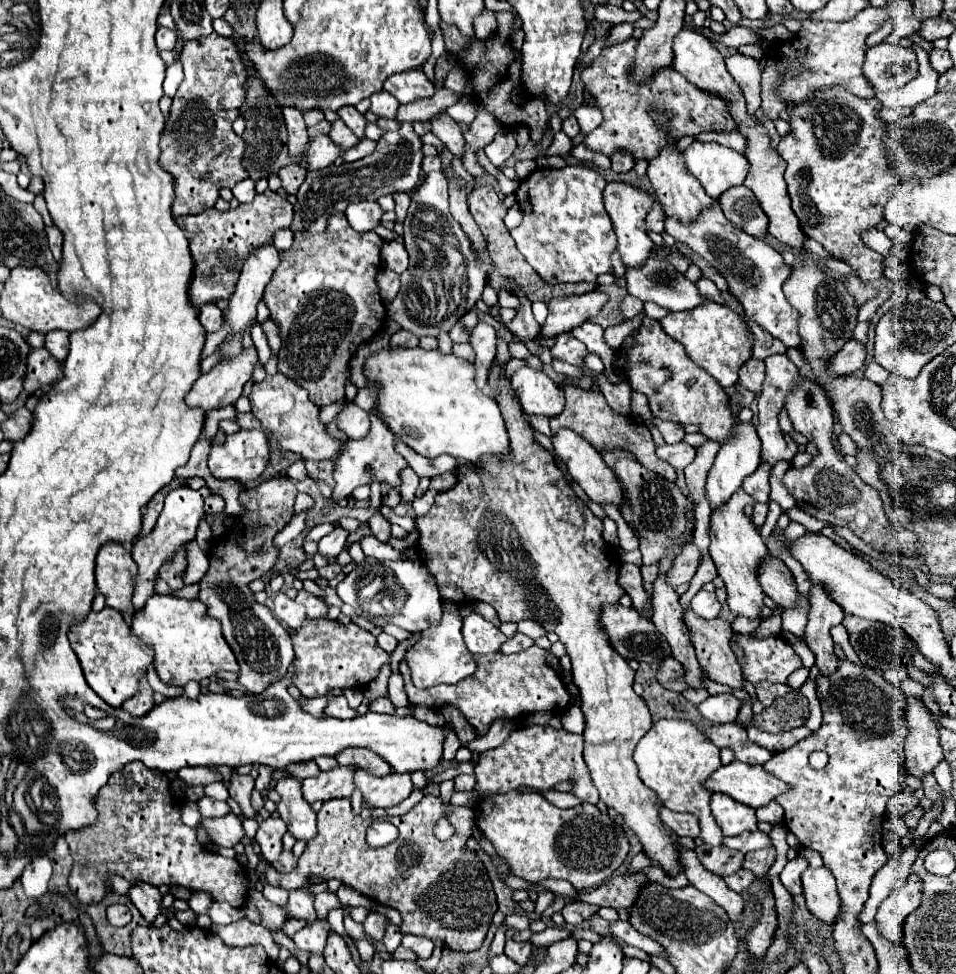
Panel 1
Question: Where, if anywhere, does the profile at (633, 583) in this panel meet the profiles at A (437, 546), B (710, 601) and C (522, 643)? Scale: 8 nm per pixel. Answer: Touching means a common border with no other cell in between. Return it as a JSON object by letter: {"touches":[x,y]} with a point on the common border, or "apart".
{"A":{"touches":[617,579]},"B":"apart","C":"apart"}

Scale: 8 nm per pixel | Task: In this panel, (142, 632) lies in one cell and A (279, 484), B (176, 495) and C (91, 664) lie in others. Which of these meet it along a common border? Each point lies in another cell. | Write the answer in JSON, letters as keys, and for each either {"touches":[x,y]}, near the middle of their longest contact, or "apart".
{"A":{"touches":[221,631]},"B":{"touches":[145,603]},"C":{"touches":[143,642]}}

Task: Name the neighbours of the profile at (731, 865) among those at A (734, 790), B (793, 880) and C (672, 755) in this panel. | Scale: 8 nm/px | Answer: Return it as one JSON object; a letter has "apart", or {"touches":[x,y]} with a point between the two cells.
{"A":"apart","B":"apart","C":{"touches":[712,845]}}

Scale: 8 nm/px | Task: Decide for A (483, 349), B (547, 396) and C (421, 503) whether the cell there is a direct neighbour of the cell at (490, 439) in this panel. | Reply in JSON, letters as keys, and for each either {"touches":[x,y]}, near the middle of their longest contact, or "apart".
{"A":{"touches":[474,378]},"B":"apart","C":"apart"}

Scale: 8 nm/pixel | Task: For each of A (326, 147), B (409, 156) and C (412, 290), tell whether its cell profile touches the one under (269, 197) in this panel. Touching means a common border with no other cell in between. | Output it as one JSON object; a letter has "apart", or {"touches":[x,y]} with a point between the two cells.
{"A":"apart","B":{"touches":[292,216]},"C":"apart"}

